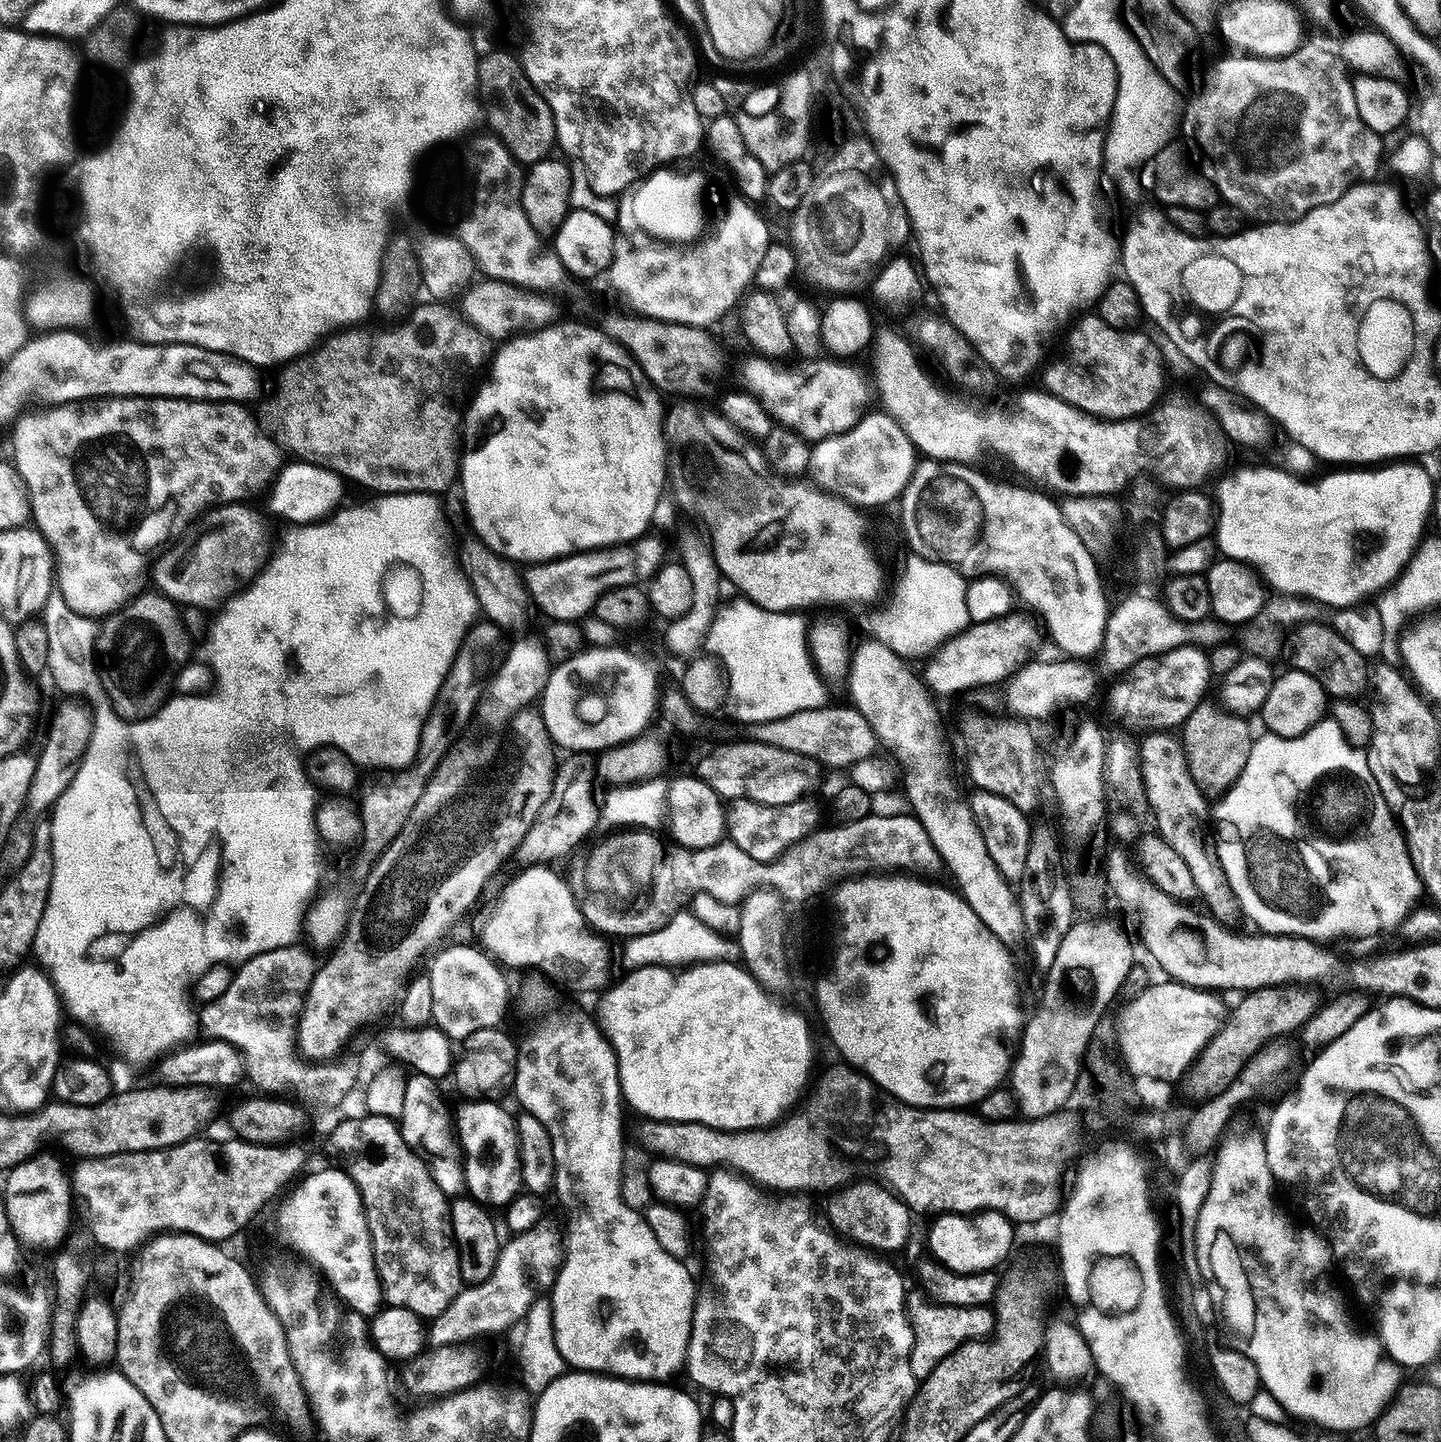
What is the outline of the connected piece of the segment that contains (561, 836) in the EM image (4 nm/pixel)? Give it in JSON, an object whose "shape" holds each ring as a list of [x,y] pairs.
{"shape":[[[568,754],[559,761],[556,776],[552,779],[550,798],[543,804],[542,810],[536,816],[526,837],[513,853],[513,859],[520,863],[521,867],[537,867],[553,863],[568,852],[572,851],[592,830],[596,822],[600,820],[600,804],[598,796],[594,794],[594,786],[598,783],[597,761],[588,754]]]}

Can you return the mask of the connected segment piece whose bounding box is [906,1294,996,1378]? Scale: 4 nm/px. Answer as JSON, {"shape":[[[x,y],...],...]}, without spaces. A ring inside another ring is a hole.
{"shape":[[[923,1295],[909,1299],[906,1304],[908,1320],[912,1323],[914,1346],[910,1354],[910,1370],[918,1378],[926,1377],[942,1358],[946,1358],[955,1348],[960,1348],[967,1340],[983,1340],[992,1334],[996,1327],[993,1309],[988,1306],[971,1308],[970,1306],[950,1306],[935,1303]]]}

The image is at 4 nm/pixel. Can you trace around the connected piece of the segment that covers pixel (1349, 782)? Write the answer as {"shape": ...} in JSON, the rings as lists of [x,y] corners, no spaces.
{"shape":[[[1330,718],[1320,720],[1310,730],[1306,730],[1306,734],[1294,738],[1263,735],[1257,735],[1253,739],[1250,758],[1246,758],[1246,766],[1242,774],[1233,782],[1232,787],[1219,797],[1214,806],[1216,853],[1228,879],[1228,888],[1240,903],[1240,912],[1248,915],[1257,924],[1256,928],[1261,933],[1274,936],[1300,936],[1302,939],[1315,942],[1340,940],[1343,936],[1372,936],[1375,932],[1383,930],[1384,920],[1403,922],[1407,919],[1409,913],[1417,907],[1416,895],[1421,895],[1421,882],[1414,866],[1411,865],[1407,842],[1397,817],[1379,792],[1378,782],[1372,780],[1368,773],[1365,749],[1357,746],[1353,741],[1346,740],[1342,730],[1338,730],[1338,722]]]}

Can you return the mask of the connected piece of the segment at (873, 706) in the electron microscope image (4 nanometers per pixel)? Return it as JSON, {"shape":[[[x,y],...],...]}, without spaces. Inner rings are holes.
{"shape":[[[868,638],[865,641],[862,644],[857,643],[853,649],[846,681],[851,698],[849,701],[866,718],[881,747],[883,749],[885,747],[892,754],[891,759],[900,771],[901,787],[904,786],[904,792],[908,795],[908,804],[912,807],[908,807],[911,815],[919,819],[922,826],[925,827],[926,834],[930,836],[931,842],[943,860],[943,867],[947,871],[952,871],[957,884],[955,887],[970,906],[970,910],[974,910],[974,914],[982,918],[986,930],[990,930],[994,938],[1002,941],[1009,950],[1016,950],[1016,947],[1020,943],[1023,945],[1026,940],[1026,924],[1023,921],[1022,906],[1013,885],[1002,876],[998,866],[990,858],[982,834],[979,832],[978,822],[975,821],[974,814],[971,812],[969,801],[965,794],[963,796],[960,793],[960,788],[952,776],[950,758],[942,736],[942,724],[938,710],[932,702],[933,697],[921,677],[910,670],[911,665],[905,659],[896,655],[878,640]]]}

